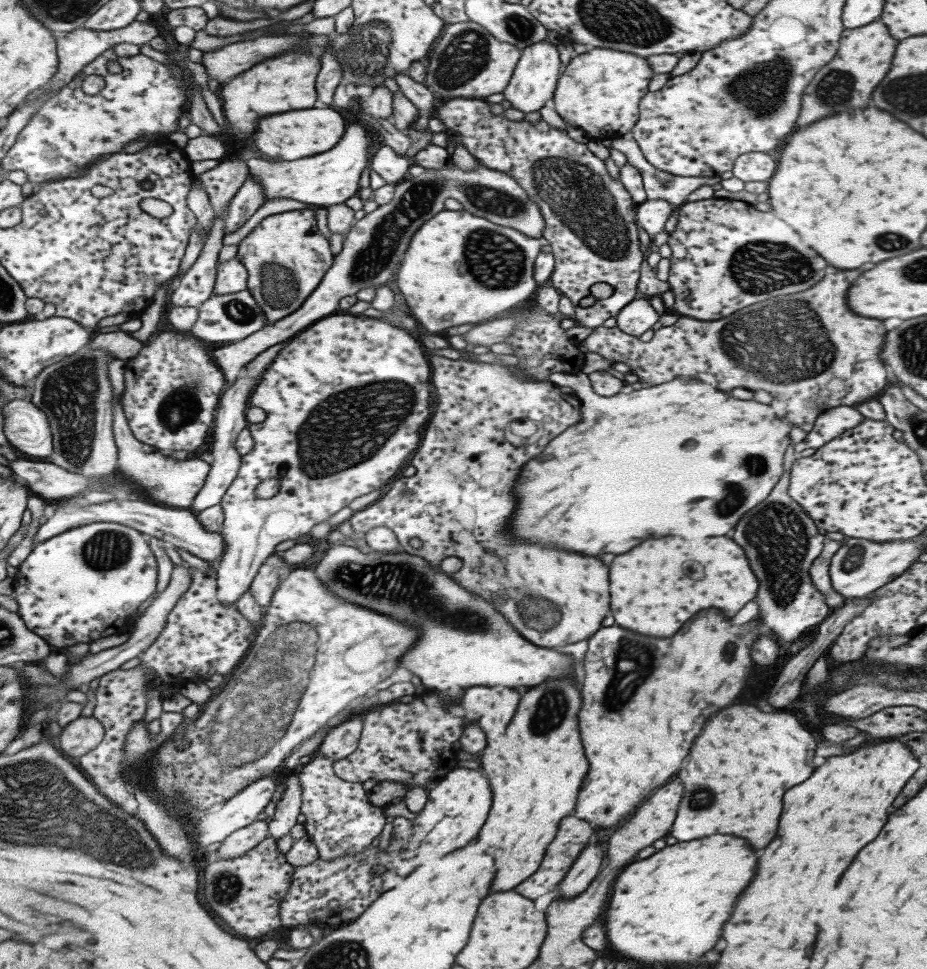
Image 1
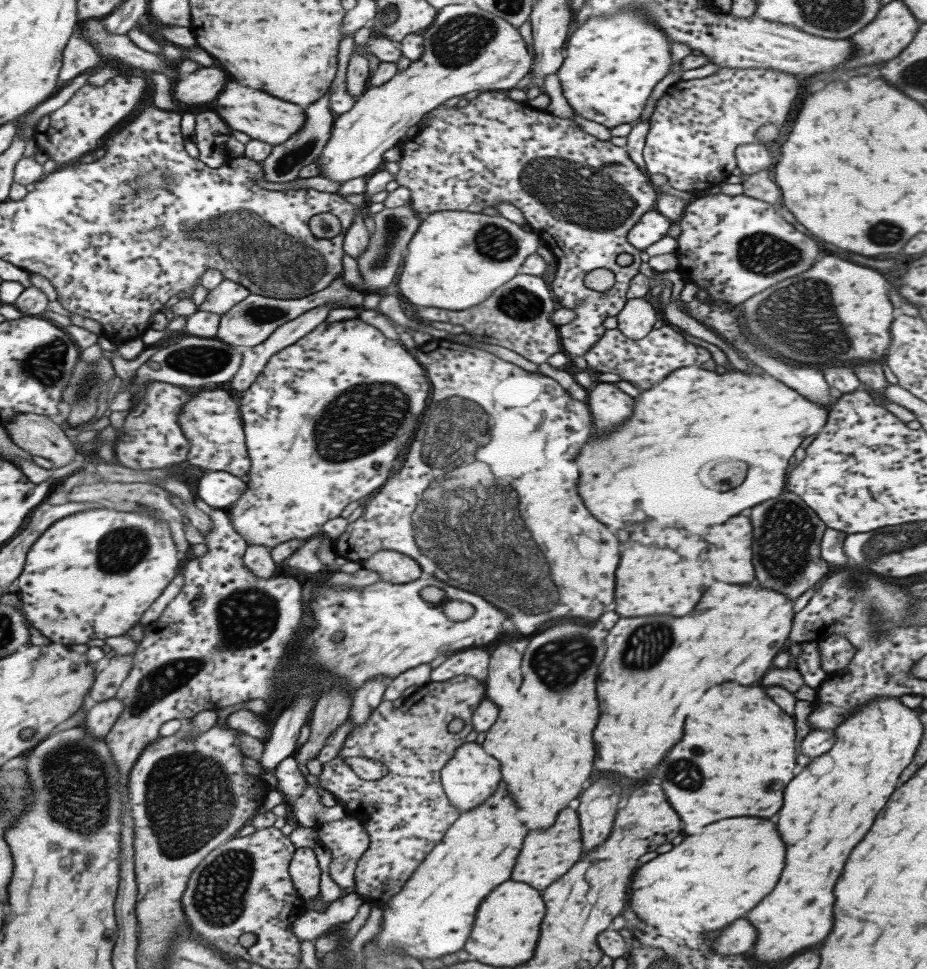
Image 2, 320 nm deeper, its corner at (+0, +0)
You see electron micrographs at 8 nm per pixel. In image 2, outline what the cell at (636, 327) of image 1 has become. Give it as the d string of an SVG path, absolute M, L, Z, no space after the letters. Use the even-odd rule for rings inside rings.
M643 297L630 298L616 314L616 329L627 339L640 340L654 329L653 324L660 316L661 313L651 307L649 301Z

